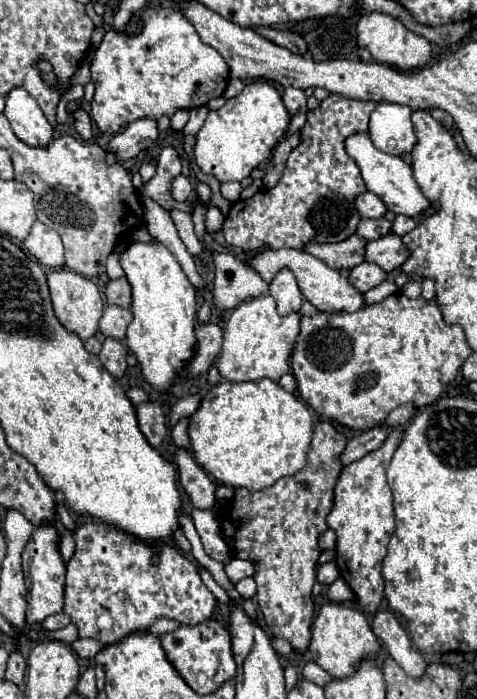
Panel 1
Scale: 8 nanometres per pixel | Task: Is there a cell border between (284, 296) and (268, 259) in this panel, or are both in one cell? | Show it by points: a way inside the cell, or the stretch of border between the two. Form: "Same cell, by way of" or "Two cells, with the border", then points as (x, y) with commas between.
Two cells, with the border (268, 283), (271, 283), (281, 270), (289, 269), (293, 272), (304, 299)

